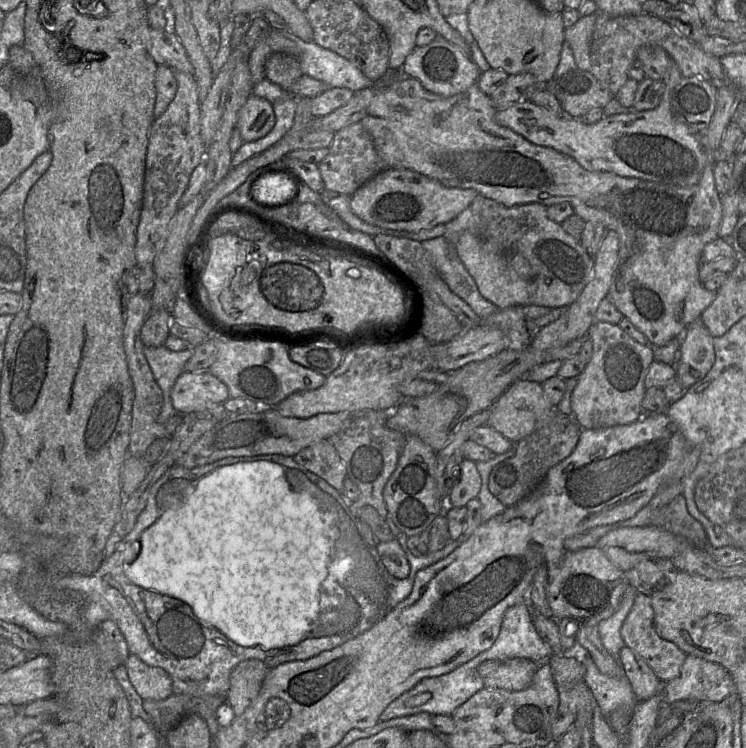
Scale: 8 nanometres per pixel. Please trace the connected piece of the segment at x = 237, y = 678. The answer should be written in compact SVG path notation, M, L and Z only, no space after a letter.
M258 659L244 660L233 668L227 701L234 716L242 715L255 701L270 670Z

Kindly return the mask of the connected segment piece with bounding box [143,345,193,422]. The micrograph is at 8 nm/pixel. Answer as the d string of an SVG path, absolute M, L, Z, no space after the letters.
M164 345L144 347L143 351L154 378L163 392L163 406L159 422L168 421L178 414L171 398L172 390L178 377L185 371L186 363L193 355L193 350L172 351Z

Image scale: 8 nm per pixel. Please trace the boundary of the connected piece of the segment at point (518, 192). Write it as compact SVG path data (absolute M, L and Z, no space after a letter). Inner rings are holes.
M407 78L376 91L368 105L367 115L361 120L360 124L370 134L378 155L388 169L413 170L430 179L437 180L446 187L475 190L478 194L506 207L529 203L540 203L549 207L554 204L569 202L574 209L574 213L580 216L585 222L602 223L606 230L616 231L619 237L618 267L614 273L612 284L606 297L616 306L623 316L628 318L647 337L652 347L664 346L671 339L683 335L688 326L700 318L702 312L716 298L716 291L710 291L704 288L703 283L699 279L702 251L707 243L718 238L722 219L722 204L714 180L715 163L708 164L698 183L690 187L680 187L638 178L622 177L611 172L589 171L583 168L574 158L552 148L532 144L514 131L500 126L495 121L496 112L497 109L494 107L491 98L479 89L477 83L470 86L464 92L451 97L443 97L426 90L418 80Z

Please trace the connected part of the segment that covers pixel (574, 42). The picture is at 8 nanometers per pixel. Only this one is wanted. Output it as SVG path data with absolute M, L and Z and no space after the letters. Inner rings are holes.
M596 14L581 17L564 31L565 41L572 49L576 66L582 71L590 70L590 46L596 19Z

